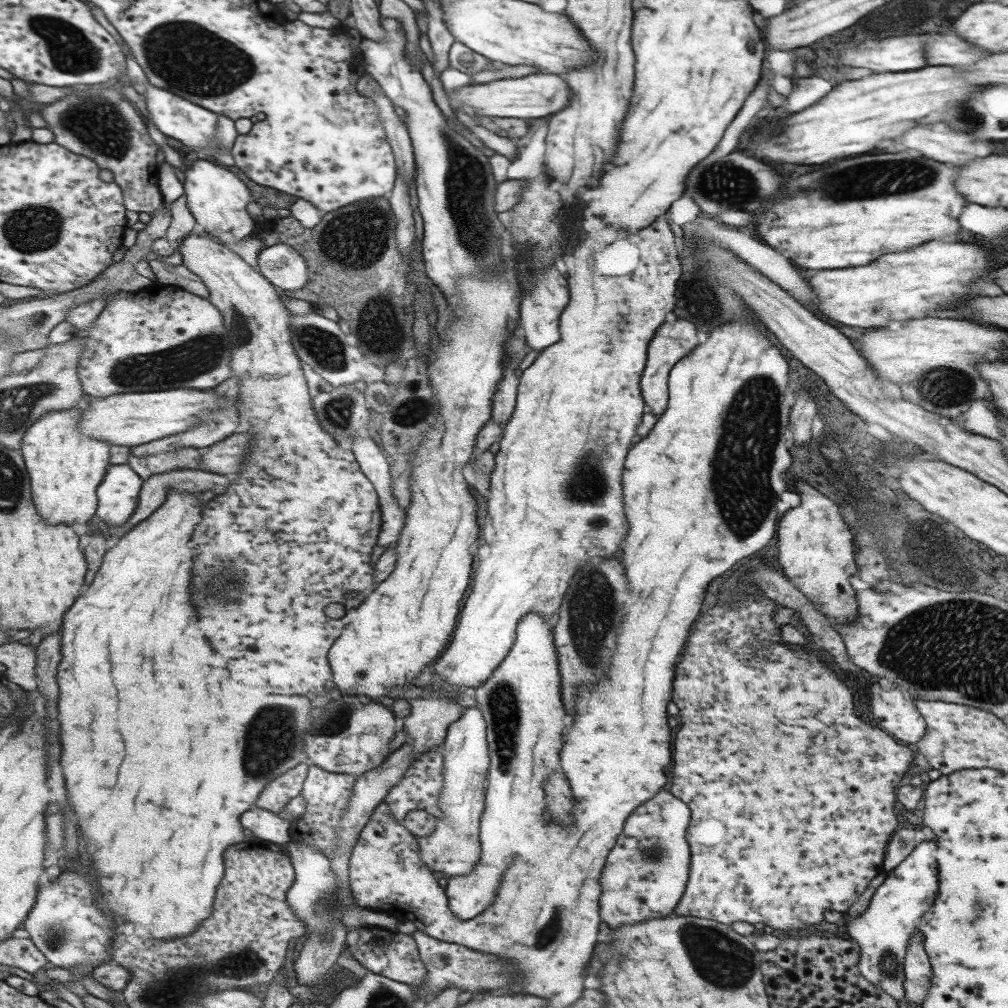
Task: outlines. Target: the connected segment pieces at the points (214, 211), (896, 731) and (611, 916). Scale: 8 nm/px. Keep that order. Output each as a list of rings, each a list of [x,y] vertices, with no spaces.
[[[198,160],[194,168],[188,168],[185,181],[186,194],[190,198],[189,208],[201,228],[226,243],[245,243],[256,229],[256,218],[248,212],[252,192],[238,174],[208,162]]]
[[[879,684],[870,688],[870,707],[878,726],[905,743],[918,743],[928,732],[928,723],[912,700],[897,688],[888,690]]]
[[[662,792],[662,796],[654,795],[650,804],[642,803],[642,808],[630,816],[630,824],[626,824],[622,840],[617,840],[618,848],[610,851],[610,864],[606,864],[600,880],[601,915],[606,924],[616,928],[622,924],[665,917],[674,912],[686,891],[690,873],[692,852],[686,840],[688,824],[688,806],[670,792]]]

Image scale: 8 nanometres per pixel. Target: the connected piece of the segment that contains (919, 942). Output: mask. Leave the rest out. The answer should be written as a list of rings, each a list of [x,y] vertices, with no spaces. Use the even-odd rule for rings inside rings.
[[[917,930],[905,957],[905,992],[912,1005],[926,1002],[932,984],[933,966],[925,951],[924,937]]]

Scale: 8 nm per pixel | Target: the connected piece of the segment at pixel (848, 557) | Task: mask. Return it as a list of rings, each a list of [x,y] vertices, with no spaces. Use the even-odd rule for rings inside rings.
[[[802,480],[795,485],[802,496],[802,504],[794,510],[787,510],[782,516],[782,528],[778,528],[778,567],[837,629],[858,618],[856,591],[848,582],[860,567],[854,560],[857,556],[854,552],[854,534],[844,522],[836,502],[828,500]]]

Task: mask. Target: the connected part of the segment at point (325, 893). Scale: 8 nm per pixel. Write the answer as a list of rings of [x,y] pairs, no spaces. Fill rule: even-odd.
[[[292,841],[288,846],[289,854],[293,857],[295,867],[297,868],[297,882],[290,889],[289,903],[293,905],[298,916],[306,921],[308,925],[308,934],[324,933],[324,935],[334,935],[336,930],[346,926],[359,928],[361,924],[366,926],[381,927],[384,929],[395,930],[399,924],[398,919],[391,916],[389,912],[382,910],[371,910],[358,904],[354,894],[349,886],[346,886],[348,892],[348,902],[340,902],[342,888],[338,874],[334,872],[331,858],[320,849],[302,841]]]

